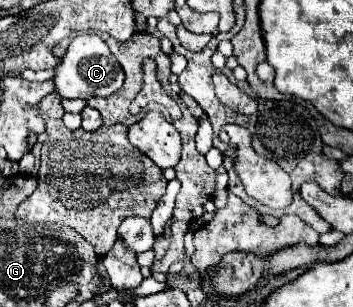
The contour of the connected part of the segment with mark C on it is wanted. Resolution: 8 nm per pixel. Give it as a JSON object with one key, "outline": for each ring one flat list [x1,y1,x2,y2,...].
{"outline":[[81,33,73,39,67,55,61,59,61,65,55,69,55,87,63,99,85,99,91,97,109,97,123,87,123,69,119,61,111,55,109,47,97,37]]}

